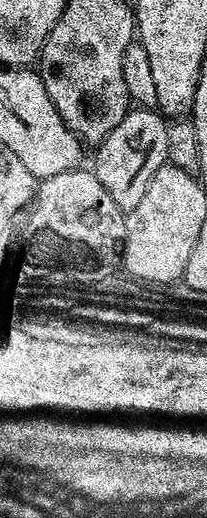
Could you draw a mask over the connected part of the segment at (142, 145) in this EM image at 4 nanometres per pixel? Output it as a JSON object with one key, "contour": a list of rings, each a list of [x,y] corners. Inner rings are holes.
{"contour":[[[137,106],[125,115],[115,130],[111,130],[111,134],[107,134],[107,138],[96,145],[97,157],[91,164],[91,170],[99,182],[103,182],[107,194],[111,194],[115,206],[119,206],[122,212],[127,214],[139,206],[143,194],[147,194],[147,186],[151,186],[151,178],[155,178],[155,170],[159,170],[168,161],[168,129],[166,117],[160,111]]]}

